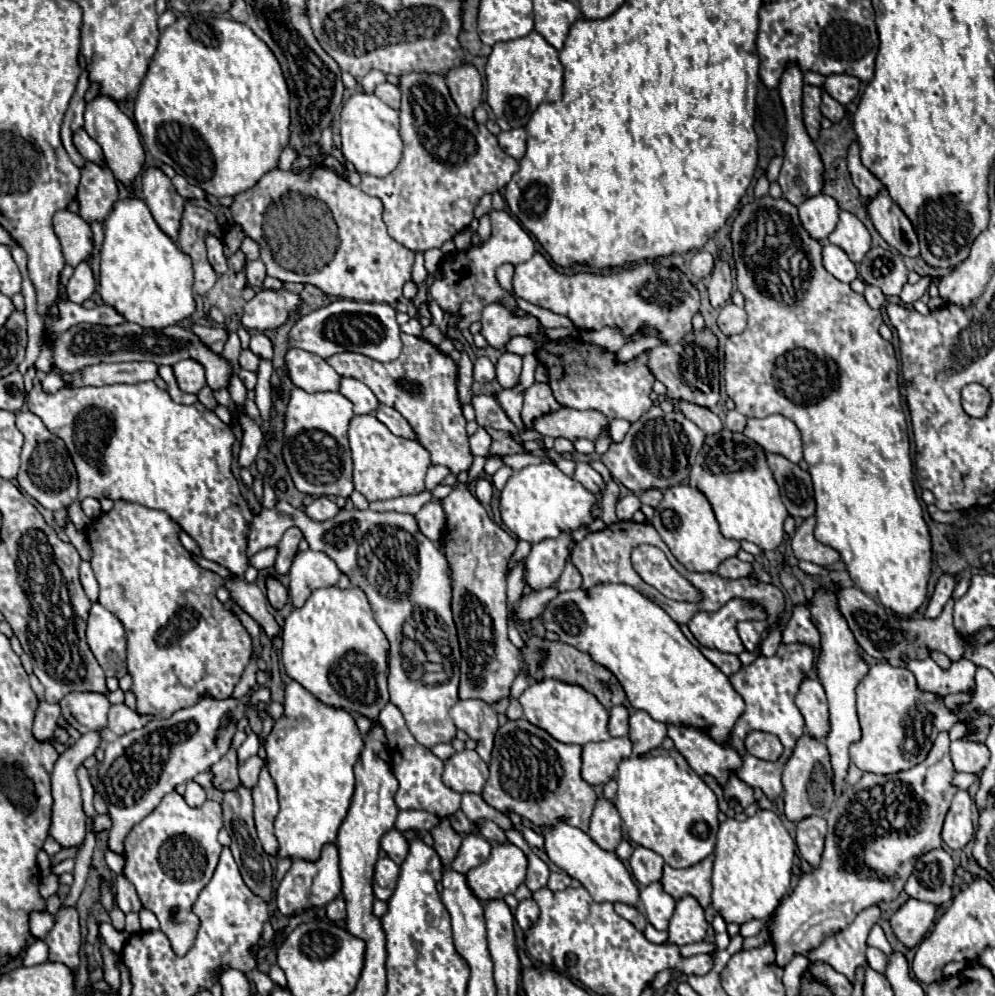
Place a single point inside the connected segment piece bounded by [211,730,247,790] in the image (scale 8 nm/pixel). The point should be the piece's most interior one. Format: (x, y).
(225, 770)

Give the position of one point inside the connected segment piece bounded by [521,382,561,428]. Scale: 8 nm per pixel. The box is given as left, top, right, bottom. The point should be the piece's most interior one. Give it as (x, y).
(539, 399)

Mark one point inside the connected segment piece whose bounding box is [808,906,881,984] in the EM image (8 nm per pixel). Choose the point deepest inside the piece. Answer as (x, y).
(845, 951)

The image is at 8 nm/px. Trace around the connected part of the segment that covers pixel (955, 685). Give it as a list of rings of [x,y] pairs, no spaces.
[[[903,656],[903,662],[915,674],[921,690],[945,696],[945,694],[953,694],[953,692],[965,692],[975,686],[973,676],[975,676],[977,666],[967,658],[953,662],[949,670],[941,670],[931,658],[911,660],[911,658]]]

